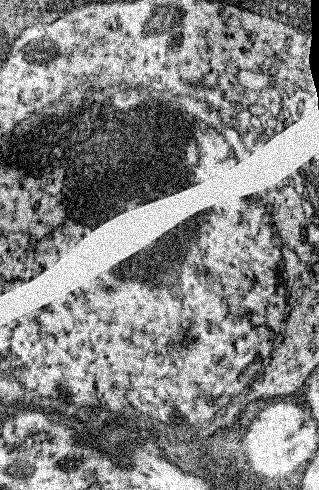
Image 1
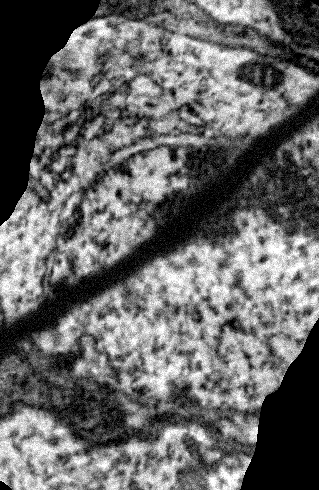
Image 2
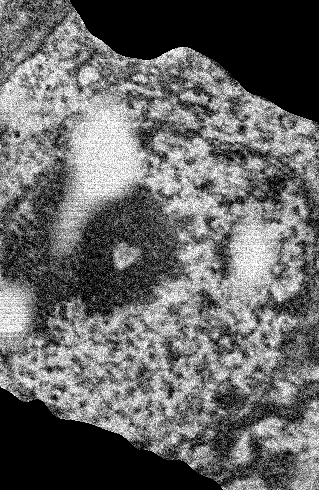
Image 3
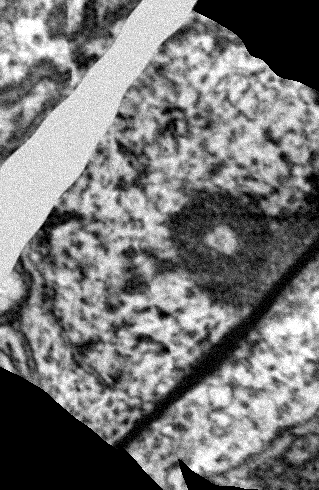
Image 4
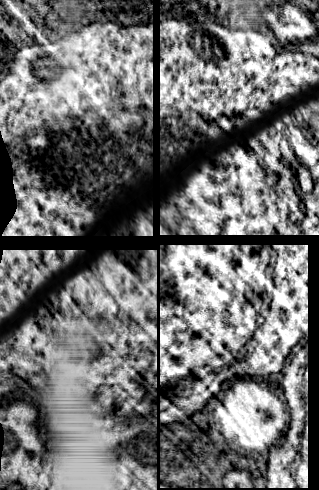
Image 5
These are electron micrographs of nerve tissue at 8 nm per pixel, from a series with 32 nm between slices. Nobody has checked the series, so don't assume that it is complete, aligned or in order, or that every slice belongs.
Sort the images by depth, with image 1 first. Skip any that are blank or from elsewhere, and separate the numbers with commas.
1, 2, 3, 4, 5

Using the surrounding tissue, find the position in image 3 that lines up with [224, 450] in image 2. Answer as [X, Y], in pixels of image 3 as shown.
[216, 465]

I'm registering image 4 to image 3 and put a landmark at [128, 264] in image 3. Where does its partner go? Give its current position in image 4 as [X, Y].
[216, 231]

